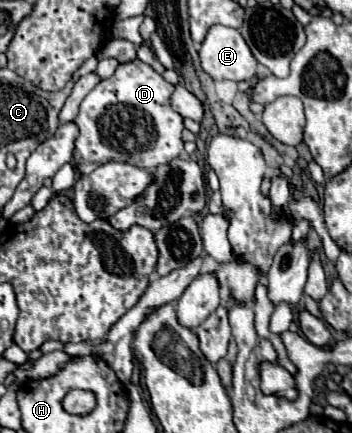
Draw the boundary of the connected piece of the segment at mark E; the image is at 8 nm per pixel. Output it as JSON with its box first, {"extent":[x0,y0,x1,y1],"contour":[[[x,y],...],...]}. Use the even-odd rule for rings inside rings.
{"extent":[199,24,259,80],"contour":[[[223,24],[209,28],[199,50],[199,58],[203,70],[213,80],[251,80],[259,64],[241,32]]]}

